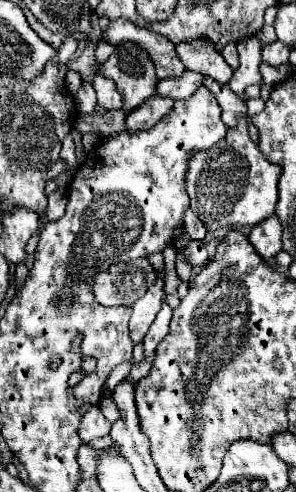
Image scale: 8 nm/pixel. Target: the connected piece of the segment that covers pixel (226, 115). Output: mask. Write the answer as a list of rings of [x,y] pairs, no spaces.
[[[203,74],[203,86],[207,86],[211,90],[211,94],[217,98],[217,102],[219,102],[219,106],[223,110],[221,118],[223,118],[223,122],[227,126],[233,126],[233,122],[237,122],[237,118],[247,112],[245,100],[239,98],[237,94],[233,94],[233,90],[227,84],[219,84],[217,80]]]

